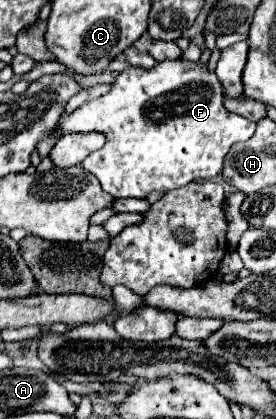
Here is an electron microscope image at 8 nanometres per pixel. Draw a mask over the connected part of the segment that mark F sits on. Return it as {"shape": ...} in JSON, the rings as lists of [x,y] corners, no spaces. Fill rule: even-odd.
{"shape":[[[185,58],[155,64],[155,68],[127,68],[113,82],[111,90],[73,114],[63,114],[59,124],[63,132],[103,132],[107,142],[101,150],[83,160],[83,168],[99,178],[103,190],[115,198],[147,198],[151,190],[175,190],[193,180],[211,180],[223,170],[229,148],[245,142],[255,132],[255,122],[229,112],[223,104],[223,88],[217,74],[209,70],[209,62],[191,62]]]}

